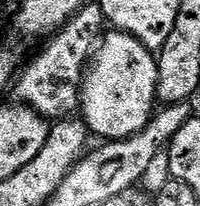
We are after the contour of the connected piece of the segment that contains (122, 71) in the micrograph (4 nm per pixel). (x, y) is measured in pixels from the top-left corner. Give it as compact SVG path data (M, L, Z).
M110 29L96 43L85 72L81 86L80 121L88 126L90 135L97 137L98 134L101 140L129 138L148 125L158 102L154 51L139 44L135 36Z

